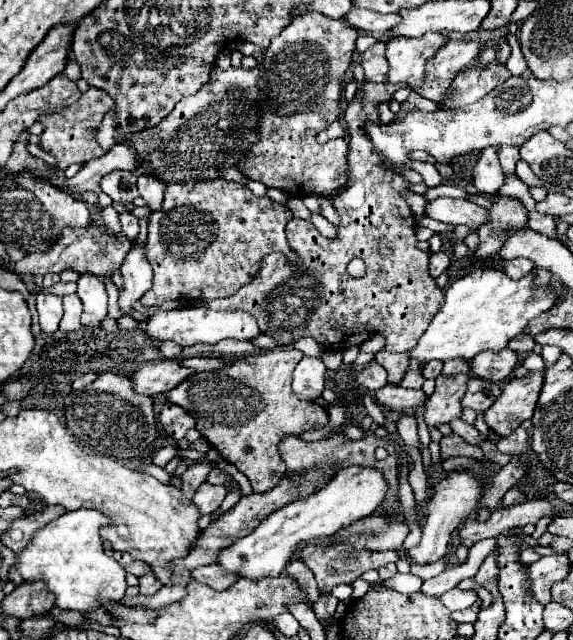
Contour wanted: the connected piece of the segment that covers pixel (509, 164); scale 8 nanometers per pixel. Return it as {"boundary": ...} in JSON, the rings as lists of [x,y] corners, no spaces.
{"boundary":[[[501,147],[499,149],[499,163],[503,169],[503,175],[513,175],[515,173],[515,163],[519,161],[519,147]]]}

